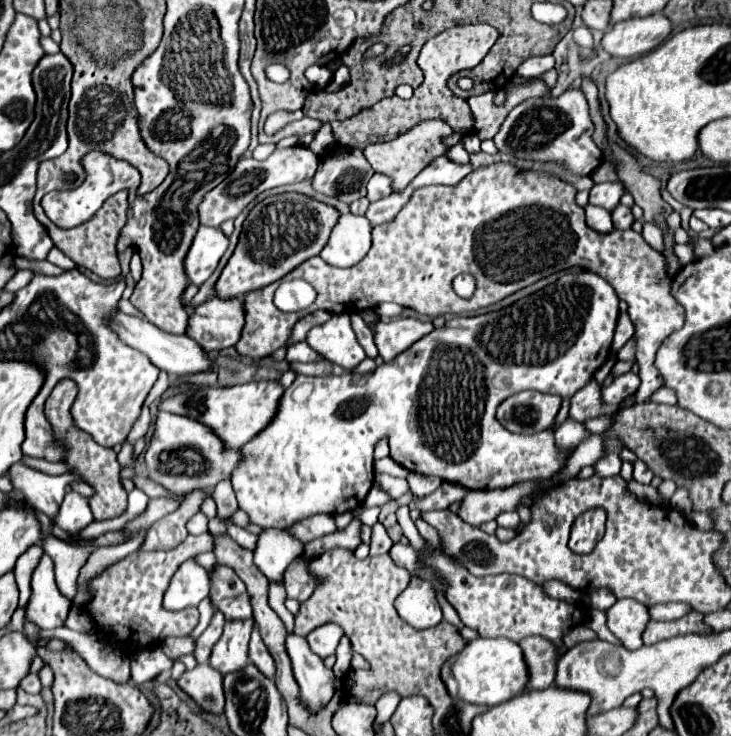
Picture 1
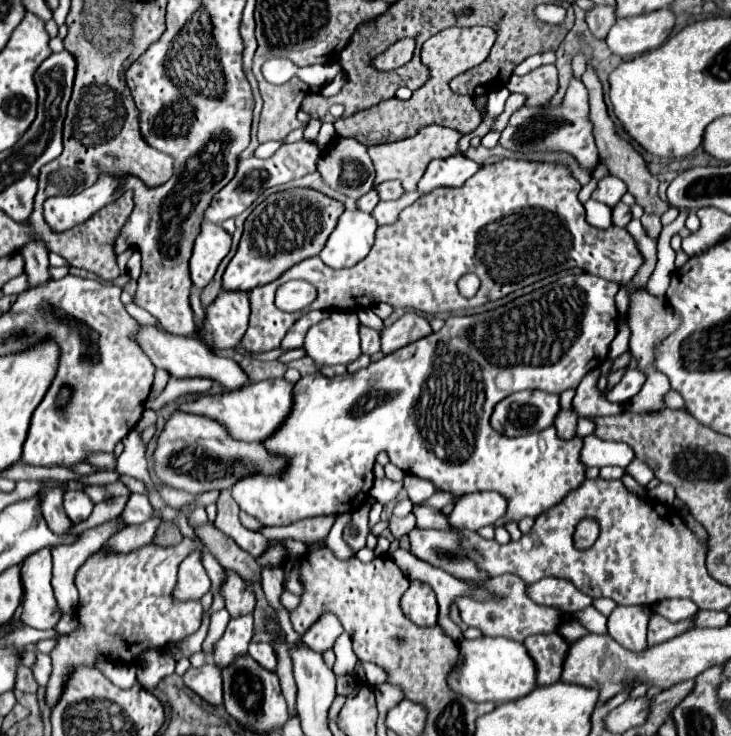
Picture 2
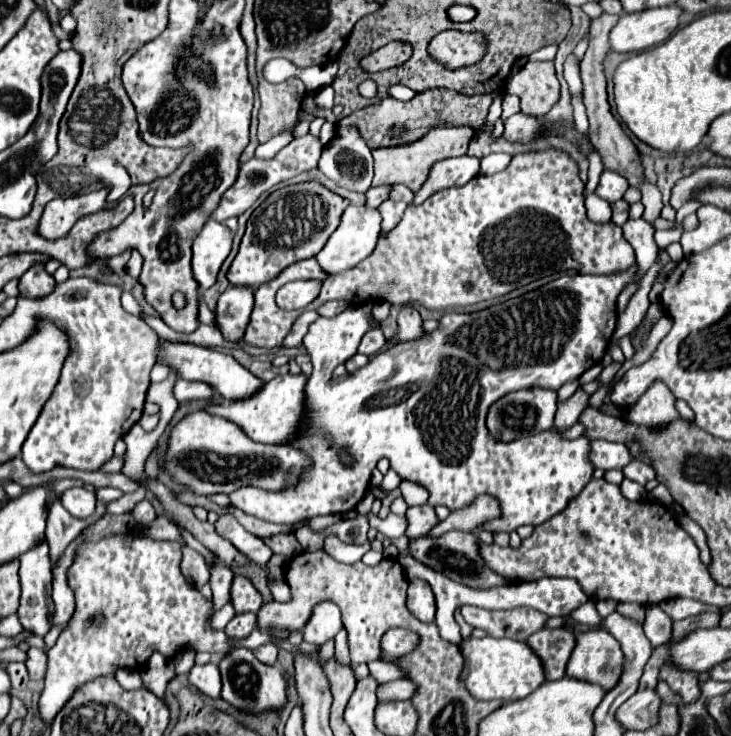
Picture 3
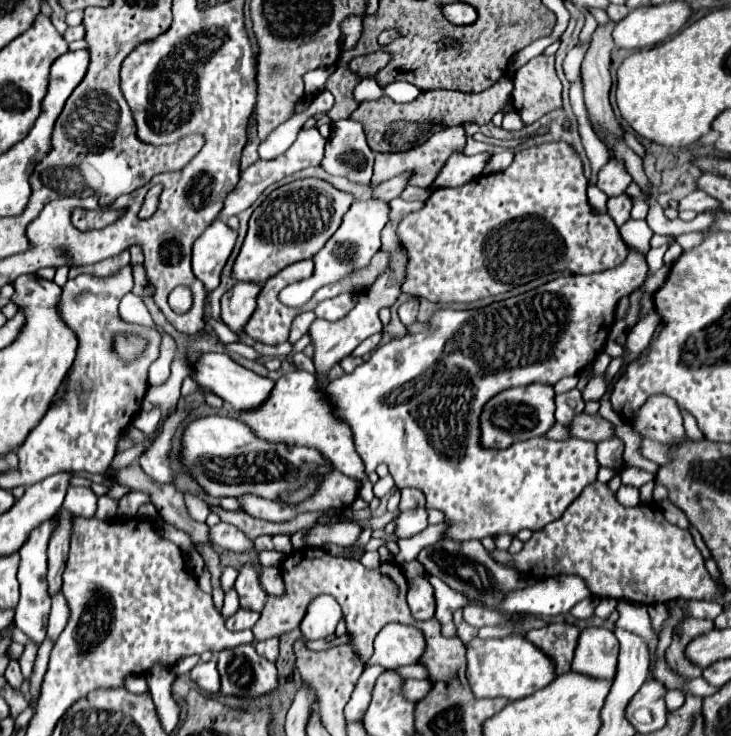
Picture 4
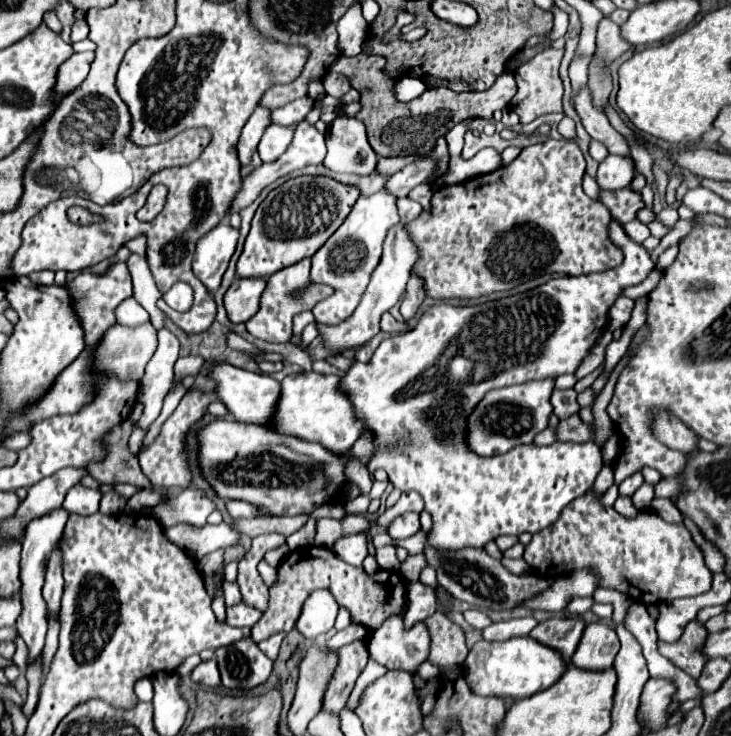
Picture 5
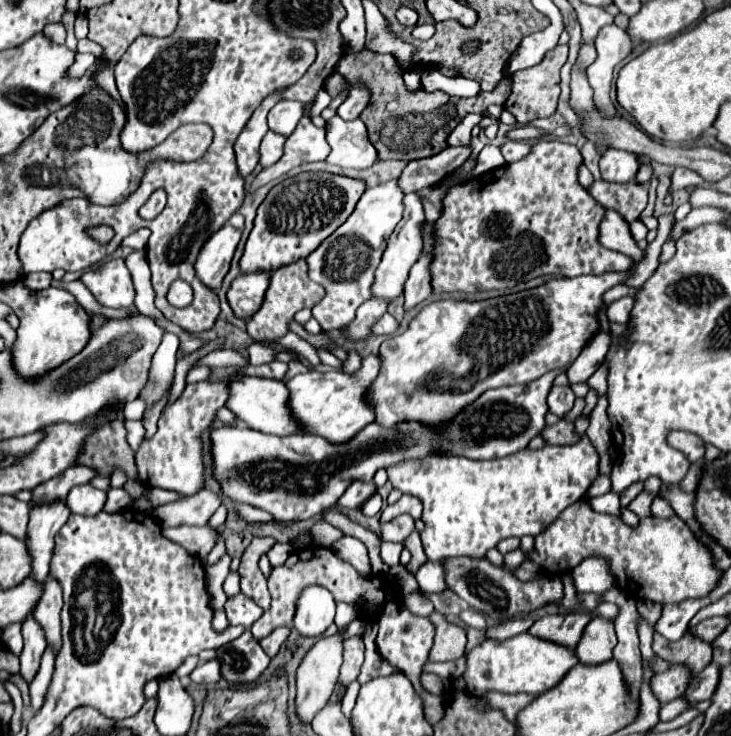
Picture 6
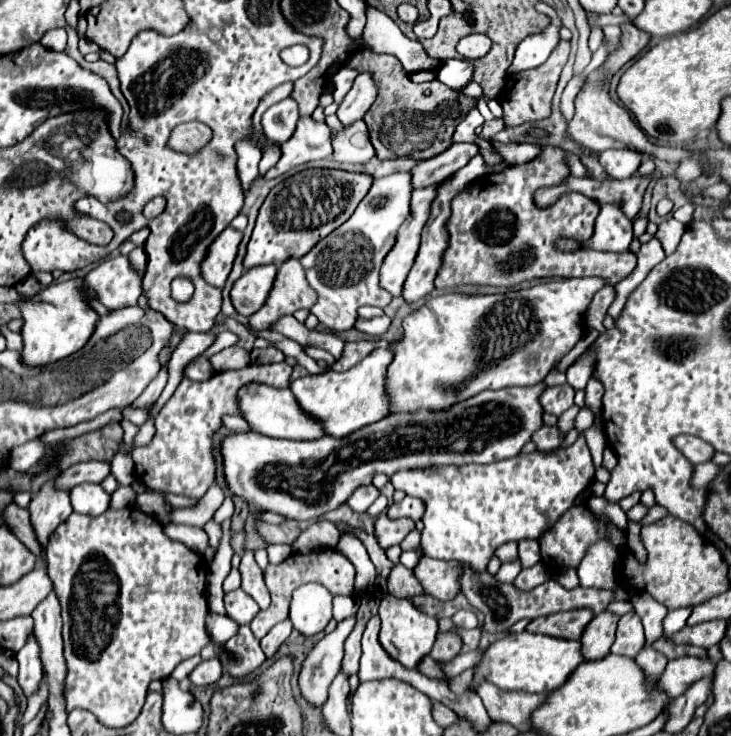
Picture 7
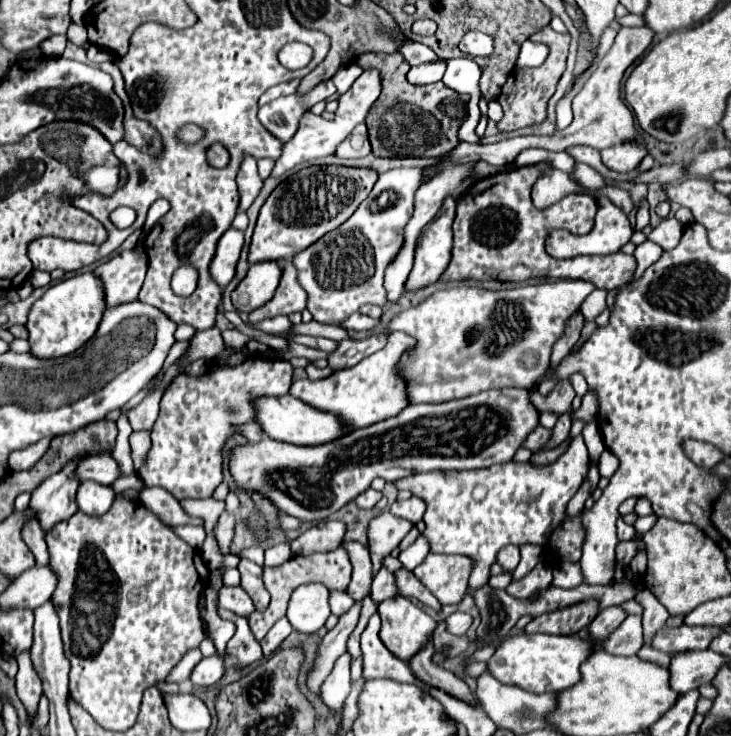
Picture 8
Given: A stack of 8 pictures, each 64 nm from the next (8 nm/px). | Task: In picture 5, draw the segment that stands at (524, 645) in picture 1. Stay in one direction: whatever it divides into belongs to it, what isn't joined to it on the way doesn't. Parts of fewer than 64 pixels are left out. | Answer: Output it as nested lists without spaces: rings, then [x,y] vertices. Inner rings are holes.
[[[552,618],[540,622],[530,632],[530,636],[536,642],[560,652],[564,664],[572,666],[572,654],[580,642],[582,632],[584,632],[584,622],[580,618]]]

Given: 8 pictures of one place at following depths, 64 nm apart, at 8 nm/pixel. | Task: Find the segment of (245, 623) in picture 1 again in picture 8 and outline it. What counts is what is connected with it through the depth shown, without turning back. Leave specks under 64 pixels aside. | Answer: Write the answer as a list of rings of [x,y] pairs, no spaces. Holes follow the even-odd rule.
[[[222,586],[220,594],[218,594],[218,604],[242,618],[248,618],[256,610],[252,598],[240,586],[236,586],[236,588]]]

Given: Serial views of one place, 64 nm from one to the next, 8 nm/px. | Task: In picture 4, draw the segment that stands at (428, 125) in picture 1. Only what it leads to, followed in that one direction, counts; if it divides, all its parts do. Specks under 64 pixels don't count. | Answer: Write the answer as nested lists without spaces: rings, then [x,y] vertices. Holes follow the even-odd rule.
[[[454,126],[454,128],[444,128],[434,133],[424,144],[416,148],[402,150],[402,152],[384,152],[384,154],[378,152],[376,164],[374,164],[372,186],[378,186],[400,174],[410,174],[410,180],[408,180],[410,186],[428,188],[432,180],[436,178],[436,172],[440,172],[440,168],[444,166],[444,160],[448,160],[448,156],[452,156],[454,152],[464,152],[464,148],[466,148],[466,130],[462,126]]]

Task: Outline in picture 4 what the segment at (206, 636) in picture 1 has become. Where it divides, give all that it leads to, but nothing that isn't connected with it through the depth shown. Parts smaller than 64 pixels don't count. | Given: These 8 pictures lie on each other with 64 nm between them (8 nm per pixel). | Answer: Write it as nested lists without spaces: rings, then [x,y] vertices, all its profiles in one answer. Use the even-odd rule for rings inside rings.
[[[232,588],[230,592],[226,592],[226,598],[224,598],[224,606],[222,606],[222,610],[220,610],[220,616],[222,616],[224,620],[228,620],[230,616],[236,614],[238,608],[240,608],[240,606],[238,606],[238,596],[236,596],[236,590]]]

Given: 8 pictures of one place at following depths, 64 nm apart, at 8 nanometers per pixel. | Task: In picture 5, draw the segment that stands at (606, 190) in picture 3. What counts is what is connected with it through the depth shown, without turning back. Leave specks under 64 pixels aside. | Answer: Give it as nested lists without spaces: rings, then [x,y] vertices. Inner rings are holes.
[[[610,154],[600,166],[598,166],[598,174],[596,174],[596,180],[598,180],[598,186],[602,190],[622,190],[626,188],[634,178],[634,166],[628,158],[624,156],[614,156]]]

